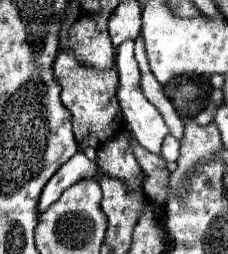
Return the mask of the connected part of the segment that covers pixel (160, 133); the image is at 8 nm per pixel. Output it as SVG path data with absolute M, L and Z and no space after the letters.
M126 40L120 48L118 48L118 66L120 66L120 88L118 88L118 102L122 106L122 114L124 114L124 122L126 128L136 136L136 140L152 154L160 156L160 146L164 136L168 134L168 128L162 120L162 116L158 114L158 110L144 98L142 88L140 88L140 70L138 64L134 60L134 42Z

